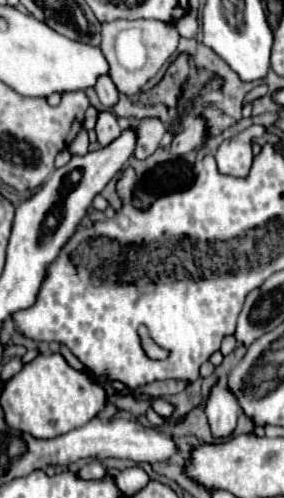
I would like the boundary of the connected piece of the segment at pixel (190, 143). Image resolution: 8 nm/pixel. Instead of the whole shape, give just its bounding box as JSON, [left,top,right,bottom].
[168,118,206,156]

